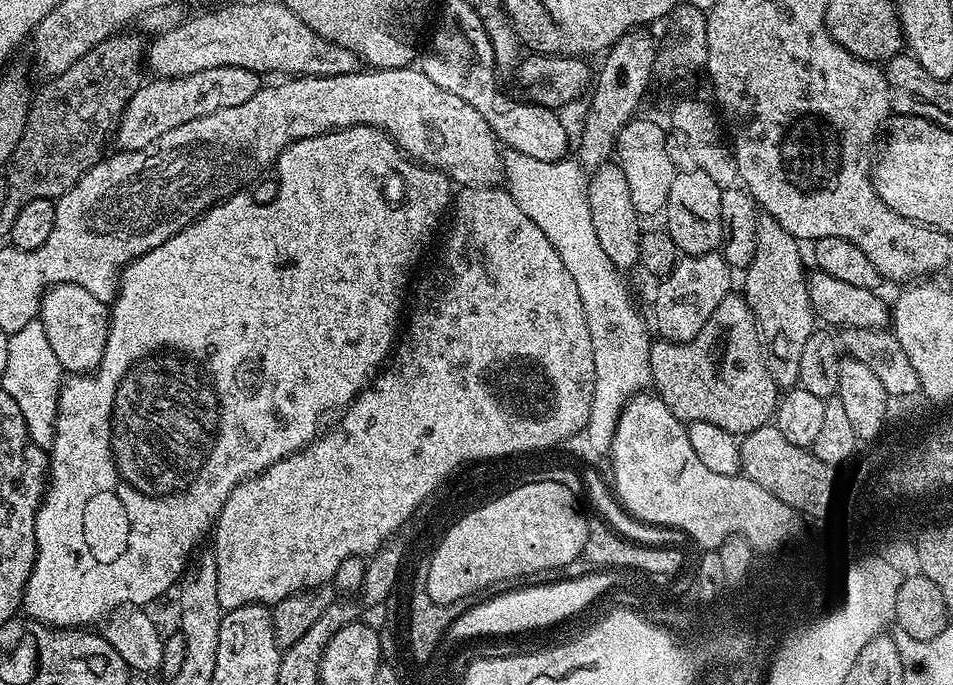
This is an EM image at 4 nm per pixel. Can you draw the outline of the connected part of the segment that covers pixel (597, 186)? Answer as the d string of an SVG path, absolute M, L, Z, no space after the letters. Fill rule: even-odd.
M606 163L591 173L588 181L588 201L590 218L594 218L594 234L598 234L598 242L606 258L610 258L615 268L635 269L640 263L642 216L631 201L629 183L626 182L626 174L623 173L619 163Z

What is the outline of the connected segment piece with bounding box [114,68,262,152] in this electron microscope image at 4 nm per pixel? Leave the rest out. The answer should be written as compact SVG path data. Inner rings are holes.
M211 68L202 70L198 74L178 76L175 78L152 78L149 79L130 98L126 110L120 115L120 124L116 128L114 144L119 151L133 152L142 150L142 146L150 146L162 134L174 130L174 126L186 126L186 122L194 122L194 118L202 118L206 114L214 114L214 110L222 110L226 106L242 106L242 102L254 98L254 94L262 87L259 75L245 68Z

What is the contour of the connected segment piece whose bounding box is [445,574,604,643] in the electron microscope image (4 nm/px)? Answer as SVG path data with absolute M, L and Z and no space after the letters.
M589 574L579 576L576 579L563 580L560 583L556 583L553 580L540 587L528 587L521 591L510 591L502 595L491 595L487 597L488 600L480 602L474 606L469 605L464 612L458 616L448 627L448 632L445 636L447 643L452 643L455 638L462 638L462 636L468 636L468 634L478 634L478 632L506 632L506 630L518 630L518 628L526 628L526 626L534 626L534 624L544 624L544 622L550 622L550 620L556 620L560 616L566 616L578 608L582 608L588 600L592 600L600 590L604 588L594 588L594 578Z

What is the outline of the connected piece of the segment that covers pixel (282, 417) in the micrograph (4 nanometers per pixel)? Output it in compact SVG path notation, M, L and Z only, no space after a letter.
M350 126L349 128L339 128L333 132L323 132L321 136L314 138L302 138L294 142L275 162L274 173L276 172L277 192L273 194L272 201L269 204L259 204L252 196L247 196L247 191L241 190L233 195L227 196L225 200L214 205L210 210L206 210L190 226L178 230L174 238L166 238L162 246L154 246L146 254L136 256L127 266L124 267L124 273L120 276L120 291L116 293L115 300L110 305L110 315L108 317L108 337L106 338L106 350L102 354L102 362L97 366L96 371L91 374L72 374L67 377L60 385L60 397L58 397L58 410L56 411L56 425L54 426L54 442L48 452L48 482L46 485L46 495L40 509L36 515L36 557L30 578L24 587L24 598L22 601L22 612L29 620L36 620L40 624L48 624L52 628L79 628L85 626L96 626L105 618L112 615L117 608L125 606L148 606L151 600L156 600L159 596L164 596L168 591L177 587L184 568L188 565L190 557L201 547L204 535L211 533L216 527L216 520L222 514L222 506L226 506L226 498L244 480L249 480L252 476L257 476L259 472L264 472L271 464L294 454L299 448L305 448L307 444L312 443L321 431L320 423L324 416L331 412L339 413L348 407L355 400L363 388L367 388L376 377L376 373L384 367L386 361L391 357L394 351L394 345L398 340L398 329L402 324L402 312L400 316L400 307L405 307L406 296L404 300L404 291L408 288L408 279L412 276L412 267L420 260L420 255L424 252L424 247L428 244L428 239L436 232L436 227L440 224L443 216L449 215L450 209L454 204L454 185L449 180L445 172L439 168L428 168L425 164L418 164L415 160L408 159L396 143L388 136L388 133L382 128L371 128L370 126Z

